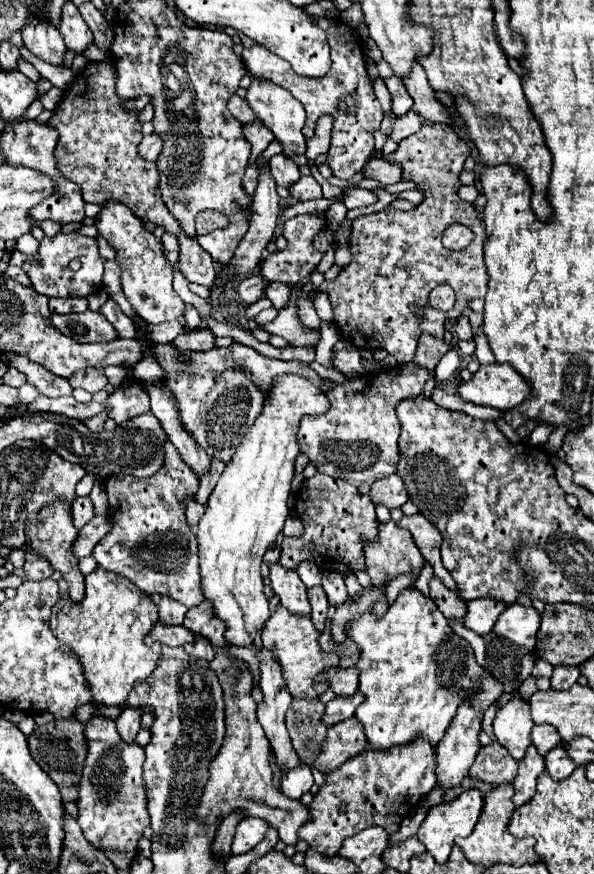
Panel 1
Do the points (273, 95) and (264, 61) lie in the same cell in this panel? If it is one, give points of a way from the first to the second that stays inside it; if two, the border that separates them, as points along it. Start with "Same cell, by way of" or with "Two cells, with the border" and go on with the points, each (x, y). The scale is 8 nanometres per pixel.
Two cells, with the border (253, 79), (260, 82), (271, 82), (285, 88), (296, 100), (299, 100), (304, 105), (306, 121), (302, 128), (302, 134), (307, 137)

